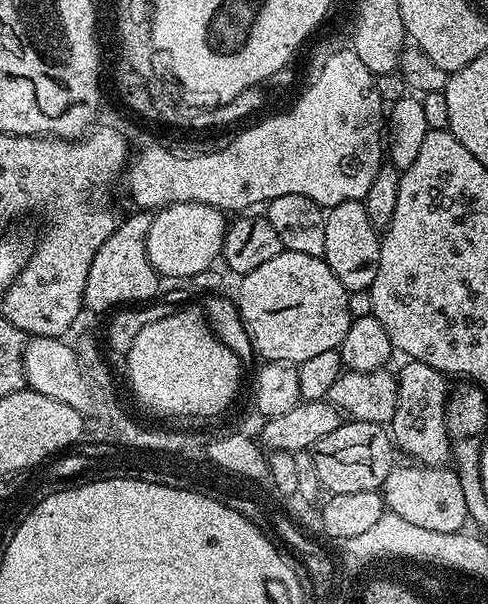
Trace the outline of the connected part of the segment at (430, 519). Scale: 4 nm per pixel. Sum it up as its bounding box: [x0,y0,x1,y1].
[381,465,468,533]

